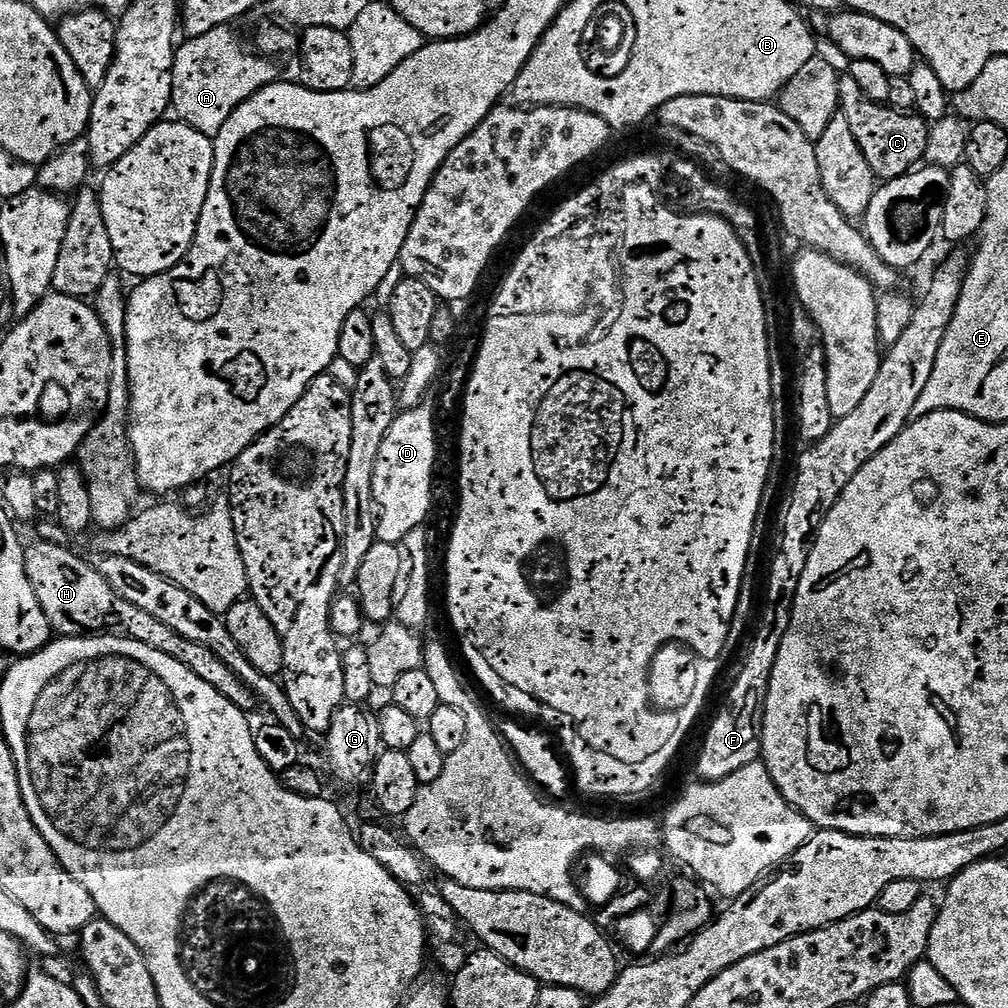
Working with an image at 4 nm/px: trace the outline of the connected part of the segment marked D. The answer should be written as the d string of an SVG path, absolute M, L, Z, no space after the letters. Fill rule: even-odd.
M428 402L407 407L397 413L394 422L387 431L386 439L378 452L378 461L374 466L374 498L377 514L377 535L379 541L399 545L416 528L421 527L432 506L432 482L436 466L436 448L438 452L438 432L434 430L434 412Z

